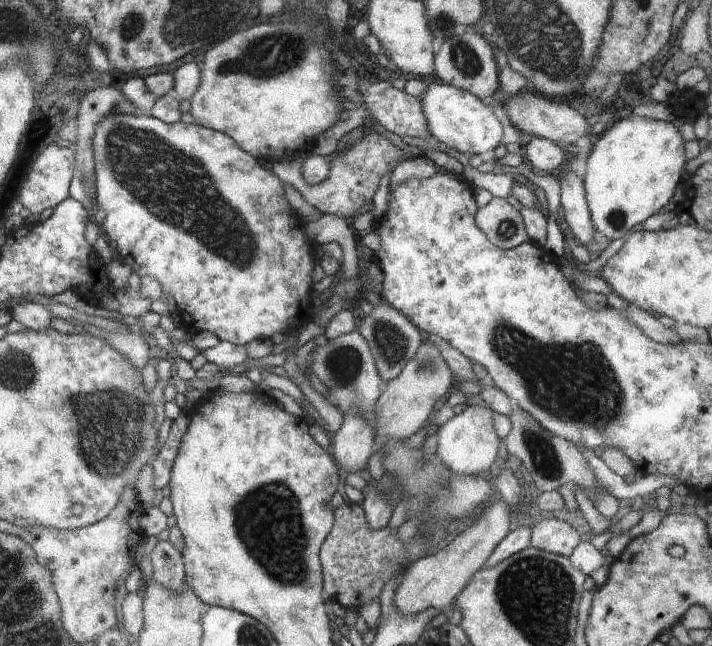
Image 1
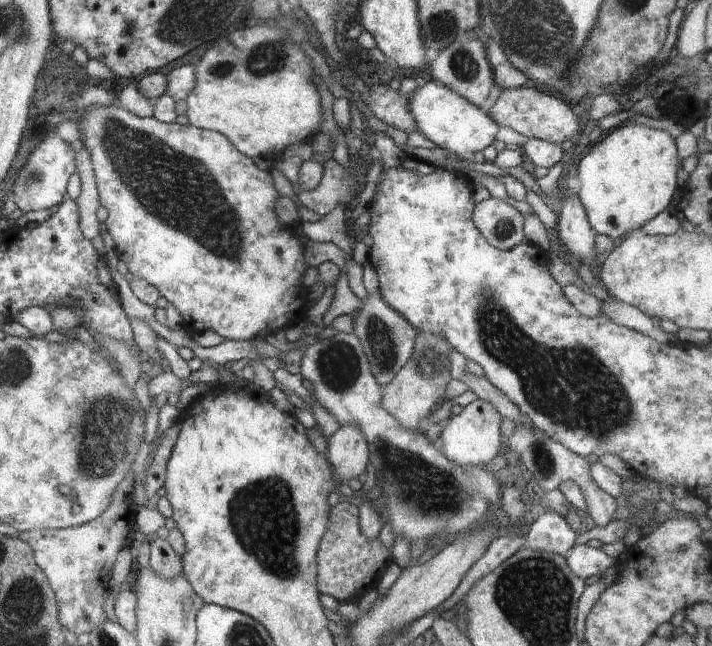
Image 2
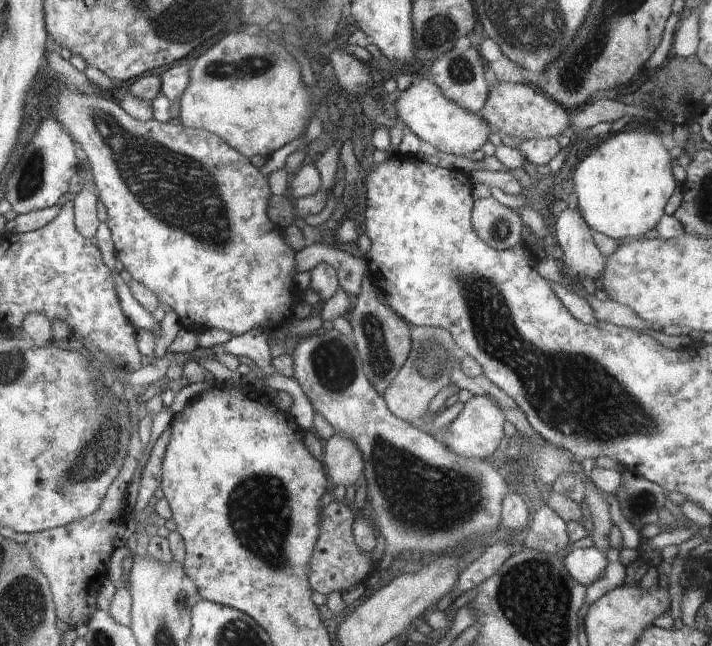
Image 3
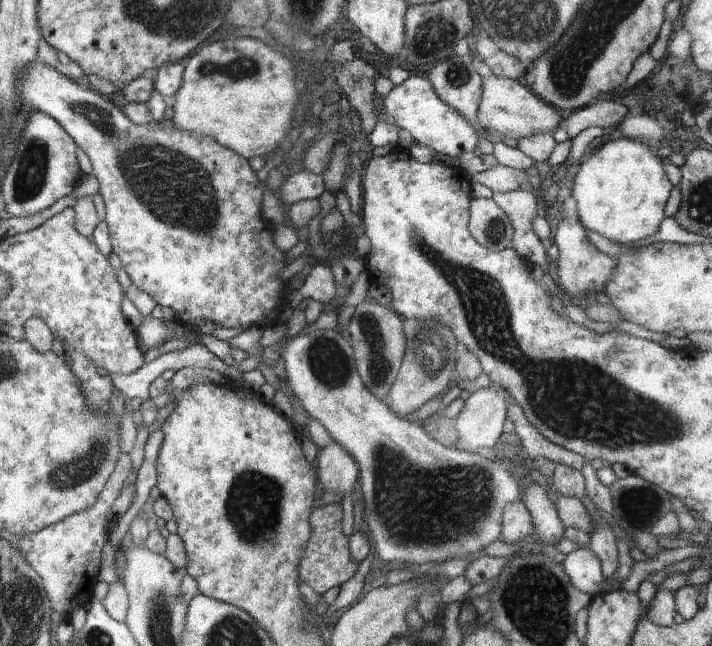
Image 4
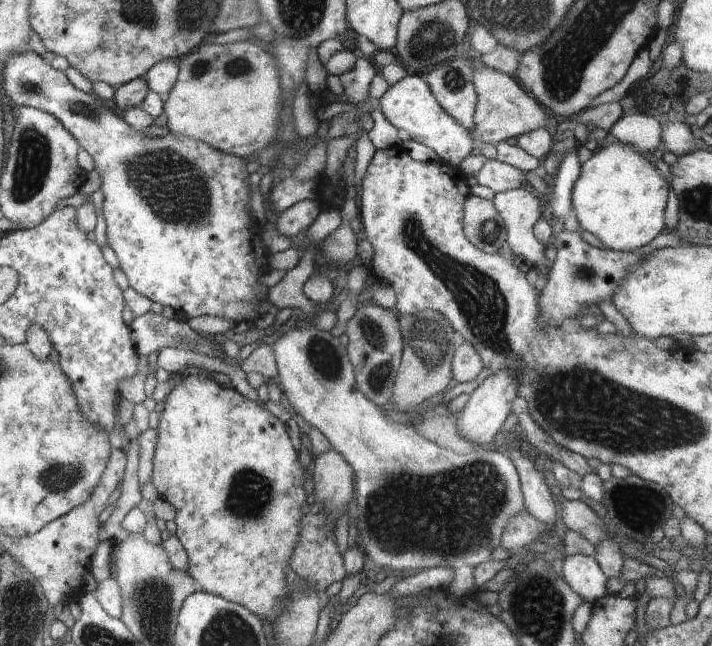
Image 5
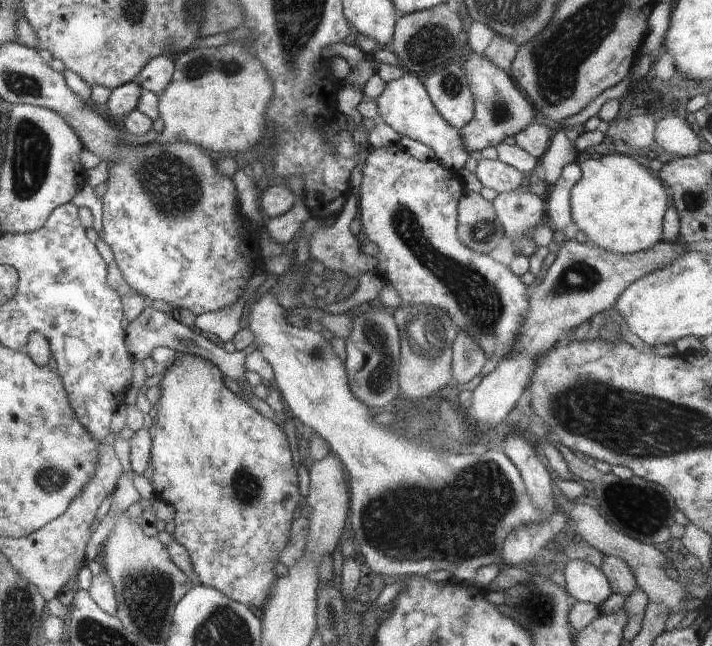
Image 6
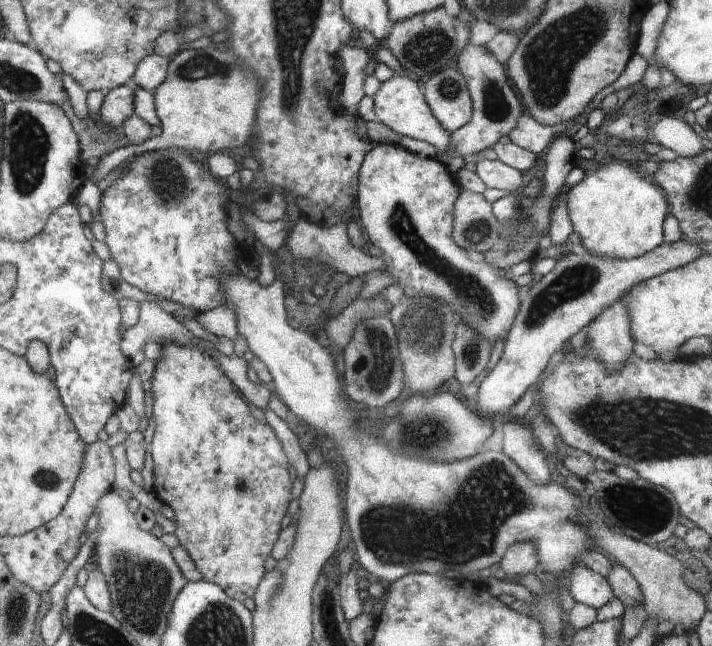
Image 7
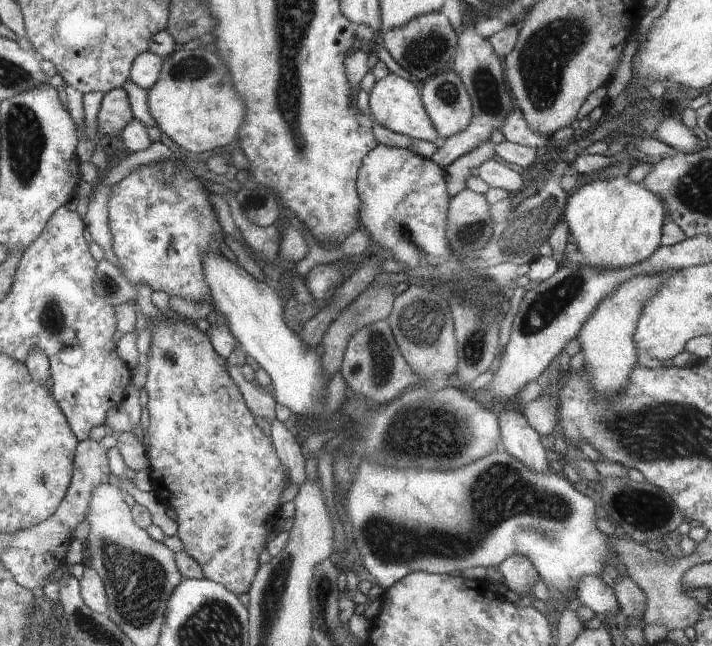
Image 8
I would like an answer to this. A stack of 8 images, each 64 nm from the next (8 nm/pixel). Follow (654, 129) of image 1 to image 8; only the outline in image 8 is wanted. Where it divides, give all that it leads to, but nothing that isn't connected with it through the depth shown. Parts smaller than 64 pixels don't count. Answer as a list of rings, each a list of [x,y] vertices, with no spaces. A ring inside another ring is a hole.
[[[627,176],[583,182],[567,198],[562,218],[574,236],[582,261],[601,271],[629,269],[644,262],[661,246],[666,219],[661,200],[640,183],[629,182]]]

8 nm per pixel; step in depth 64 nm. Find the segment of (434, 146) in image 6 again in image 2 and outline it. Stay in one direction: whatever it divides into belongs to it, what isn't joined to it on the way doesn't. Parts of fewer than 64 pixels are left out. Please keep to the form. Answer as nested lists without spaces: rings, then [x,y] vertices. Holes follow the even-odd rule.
[[[421,82],[408,98],[407,109],[415,122],[415,128],[439,148],[464,158],[484,150],[496,139],[499,126],[488,112],[471,105],[440,82]]]

